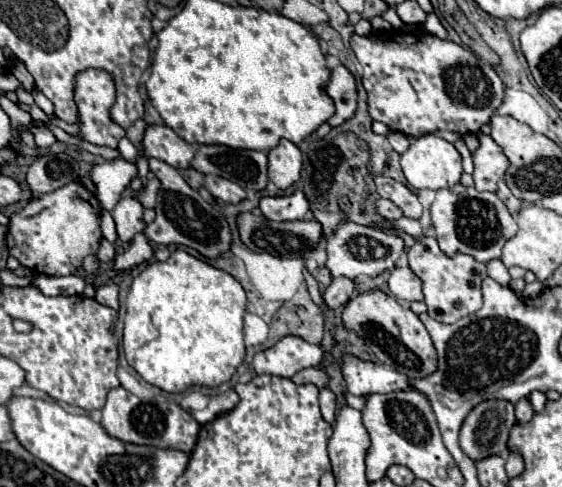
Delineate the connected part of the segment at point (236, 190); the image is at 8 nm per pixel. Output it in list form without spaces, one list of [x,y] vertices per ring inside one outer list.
[[[207,175],[204,187],[207,187],[207,191],[215,199],[225,201],[225,203],[239,203],[245,199],[245,191],[237,183],[223,179],[223,177],[217,177],[217,175]]]

